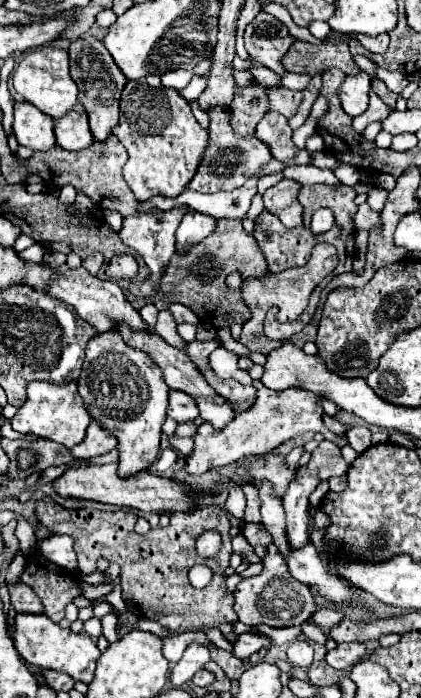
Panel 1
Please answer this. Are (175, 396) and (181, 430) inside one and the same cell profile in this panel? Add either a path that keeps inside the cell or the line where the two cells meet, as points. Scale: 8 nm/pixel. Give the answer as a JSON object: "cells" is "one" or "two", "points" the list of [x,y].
{"cells":"two","points":[[178,422],[184,422],[187,420],[194,420],[199,418]]}

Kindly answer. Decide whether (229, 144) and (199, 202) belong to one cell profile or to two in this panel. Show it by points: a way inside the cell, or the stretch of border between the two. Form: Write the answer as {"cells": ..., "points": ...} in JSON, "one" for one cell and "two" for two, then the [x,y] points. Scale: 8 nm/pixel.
{"cells":"two","points":[[188,188],[205,194],[220,191],[230,192],[234,189],[239,189],[250,178],[256,176],[261,171],[261,168],[273,158]]}

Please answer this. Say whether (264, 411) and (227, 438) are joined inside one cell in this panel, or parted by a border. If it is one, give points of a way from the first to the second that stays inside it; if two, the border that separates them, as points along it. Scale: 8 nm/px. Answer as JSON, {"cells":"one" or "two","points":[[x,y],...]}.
{"cells":"one","points":[[244,431]]}

